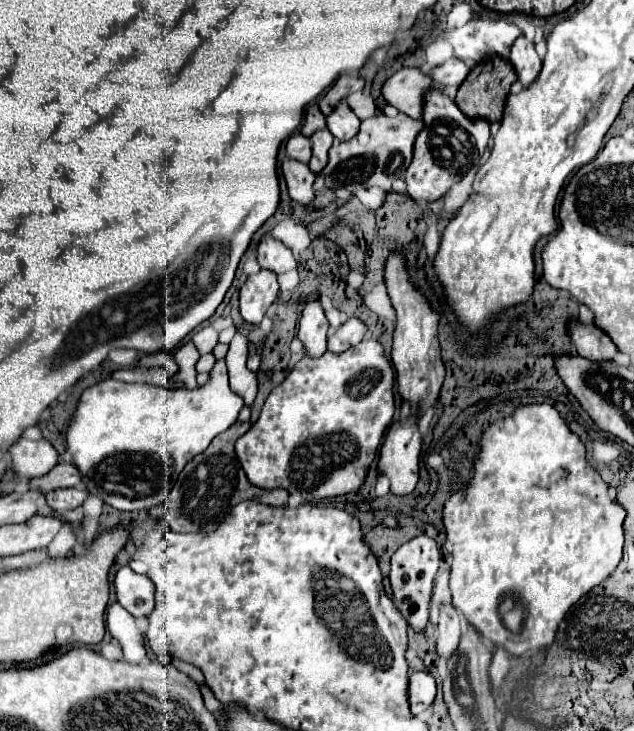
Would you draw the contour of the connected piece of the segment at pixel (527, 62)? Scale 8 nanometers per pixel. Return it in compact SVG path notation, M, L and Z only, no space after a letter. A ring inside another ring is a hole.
M520 35L512 47L510 47L510 63L516 69L518 81L522 85L530 85L534 81L534 77L538 77L540 69L542 69L542 61L534 49L534 43L528 41L524 35Z

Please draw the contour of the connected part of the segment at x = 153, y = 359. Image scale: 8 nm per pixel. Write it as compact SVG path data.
M158 351L154 355L146 355L146 357L140 359L138 365L140 367L162 367L162 369L166 369L170 373L170 377L174 377L176 371L178 371L178 365L174 361L174 355L172 353L166 353L166 351Z

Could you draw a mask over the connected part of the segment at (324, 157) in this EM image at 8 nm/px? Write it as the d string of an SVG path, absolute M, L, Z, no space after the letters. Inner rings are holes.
M320 129L318 133L314 133L310 137L310 141L312 141L312 159L310 159L308 165L314 173L320 173L322 167L326 165L326 161L328 161L328 149L332 147L334 137L328 129Z

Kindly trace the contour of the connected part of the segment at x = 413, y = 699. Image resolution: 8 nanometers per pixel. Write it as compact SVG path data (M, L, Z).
M428 671L412 673L408 679L408 703L412 715L420 715L426 707L432 705L436 697L436 683Z

